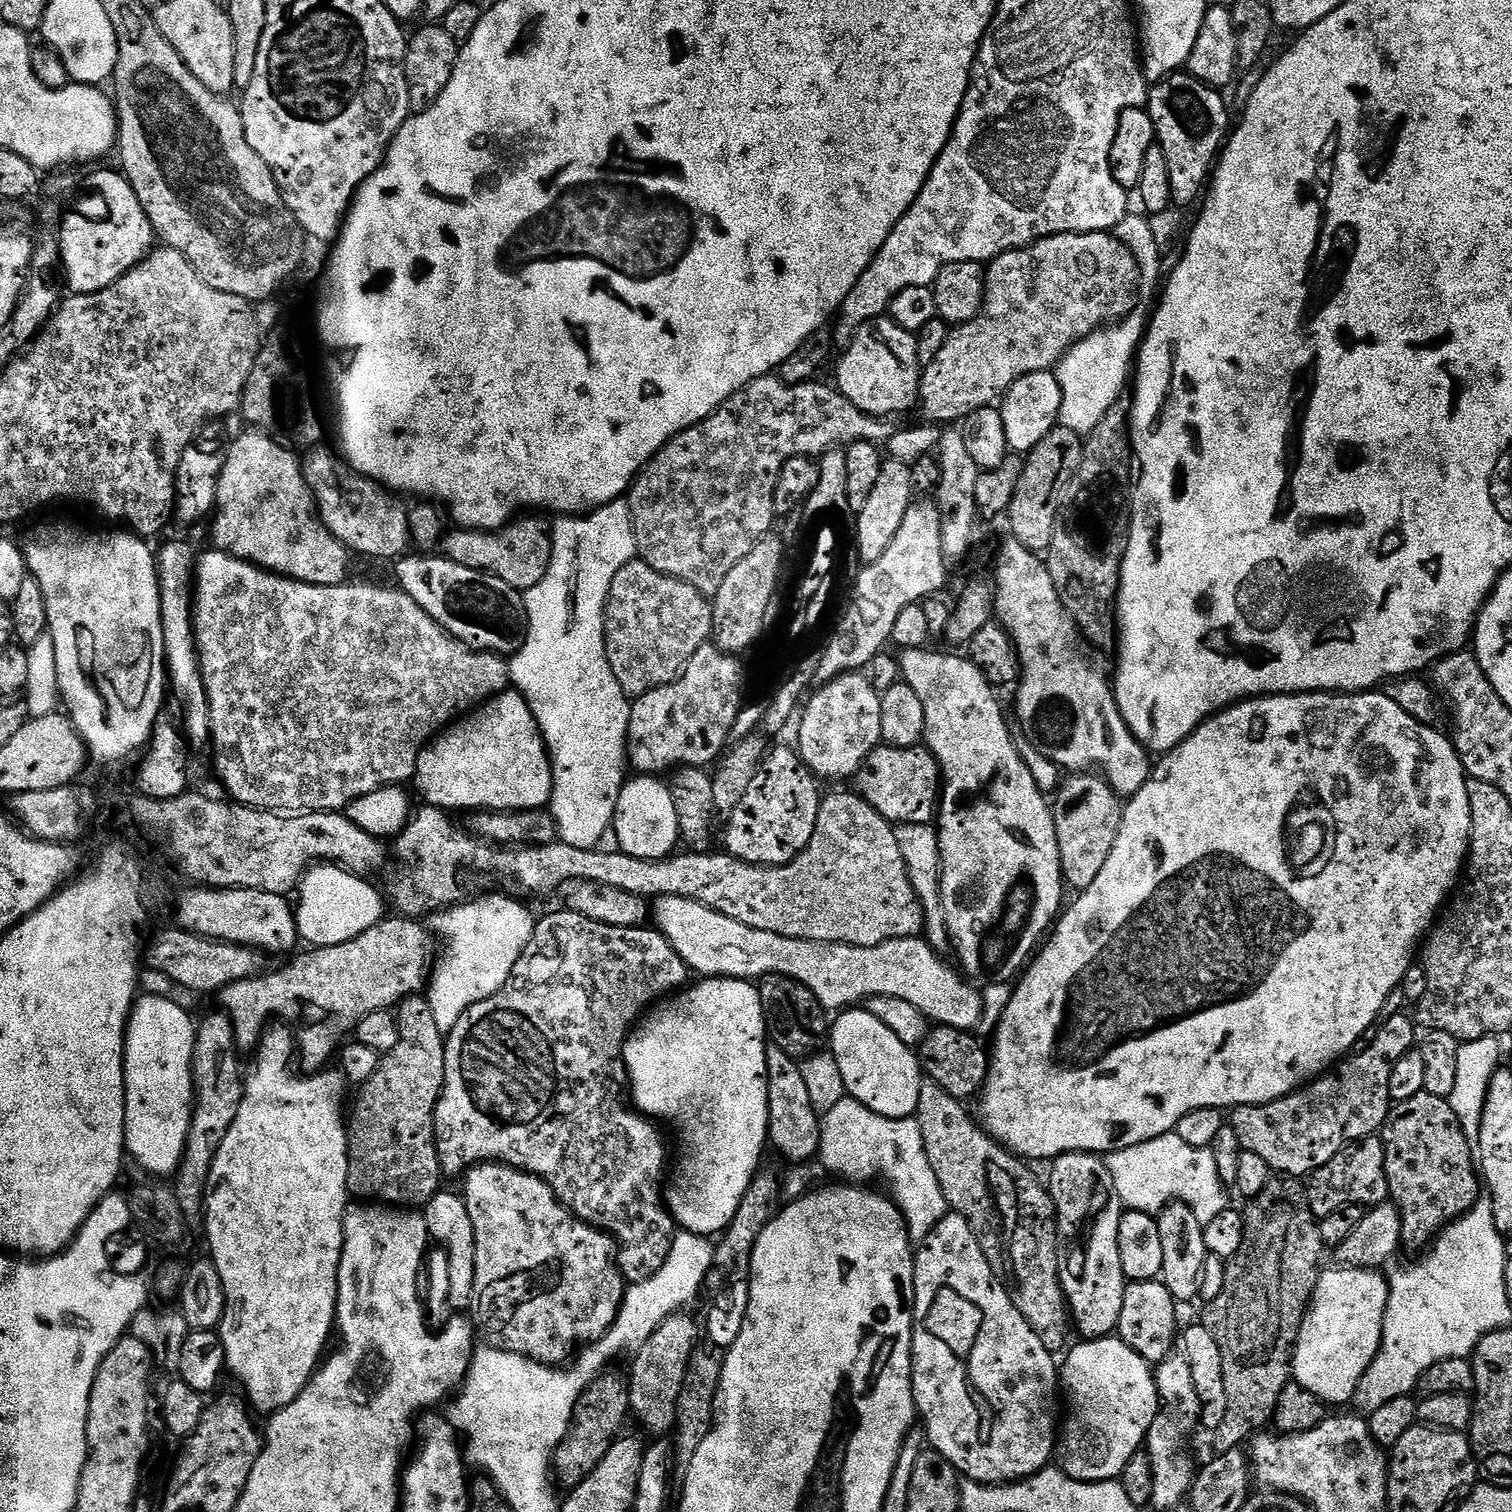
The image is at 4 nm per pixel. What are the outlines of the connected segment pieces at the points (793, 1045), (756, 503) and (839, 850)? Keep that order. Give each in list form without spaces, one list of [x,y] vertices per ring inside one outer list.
[[[765,976],[759,989],[764,1017],[768,1020],[768,1035],[775,1047],[793,1058],[813,1056],[825,1047],[830,1036],[829,1013],[802,982],[789,976]]]
[[[779,375],[763,376],[726,398],[726,402],[700,424],[682,430],[682,434],[662,446],[626,493],[639,559],[662,574],[693,584],[709,598],[715,597],[726,574],[760,539],[773,531],[772,523],[778,520],[776,509],[760,508],[760,500],[771,501],[776,493],[778,474],[792,456],[823,454],[840,445],[857,444],[859,440],[880,446],[897,432],[895,419],[866,414],[831,383],[820,383],[787,384]]]
[[[855,791],[832,792],[823,797],[818,810],[818,826],[814,826],[814,834],[806,846],[789,864],[747,864],[745,860],[739,860],[733,856],[720,852],[704,852],[708,850],[684,850],[679,854],[667,856],[665,860],[642,860],[639,861],[640,885],[638,891],[645,898],[659,898],[661,896],[677,896],[678,898],[690,898],[694,902],[702,902],[702,906],[710,906],[710,910],[718,910],[718,914],[726,914],[726,918],[734,918],[734,922],[742,922],[742,926],[750,926],[754,930],[766,930],[770,934],[785,936],[791,940],[809,940],[815,944],[849,944],[859,948],[869,948],[884,944],[888,940],[911,940],[919,937],[924,932],[924,908],[920,900],[916,897],[914,886],[908,877],[906,862],[902,858],[902,850],[898,850],[898,838],[894,825],[870,802],[866,802],[864,797]]]

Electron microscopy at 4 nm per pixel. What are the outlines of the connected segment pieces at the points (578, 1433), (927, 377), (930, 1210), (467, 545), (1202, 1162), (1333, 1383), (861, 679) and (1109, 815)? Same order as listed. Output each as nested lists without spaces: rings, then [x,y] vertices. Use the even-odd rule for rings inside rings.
[[[613,1370],[605,1371],[596,1377],[594,1383],[588,1385],[574,1406],[574,1414],[570,1426],[566,1430],[564,1440],[556,1447],[554,1453],[554,1476],[557,1481],[565,1484],[565,1489],[571,1490],[590,1474],[594,1474],[598,1462],[606,1458],[606,1450],[625,1431],[624,1419],[629,1419],[628,1407],[629,1381],[624,1380]]]
[[[1067,232],[1066,234],[1054,234],[1041,240],[1035,240],[1024,248],[1012,248],[1009,252],[1003,252],[993,260],[987,261],[984,274],[984,305],[980,313],[974,319],[965,324],[953,327],[948,333],[945,345],[938,352],[938,356],[923,369],[920,378],[920,399],[918,401],[919,411],[924,411],[923,419],[935,422],[940,426],[948,426],[953,422],[963,422],[974,410],[991,408],[1001,399],[1006,392],[1014,386],[1024,375],[1034,374],[1035,371],[1049,371],[1055,369],[1061,358],[1078,343],[1099,328],[1119,322],[1132,312],[1138,303],[1140,290],[1140,271],[1138,262],[1134,258],[1131,248],[1123,244],[1112,232]]]
[[[845,1096],[821,1119],[818,1160],[826,1169],[838,1172],[841,1179],[854,1184],[882,1178],[891,1199],[904,1215],[908,1237],[914,1242],[923,1242],[950,1211],[926,1155],[921,1126],[915,1117],[888,1119]]]
[[[521,515],[495,530],[453,527],[453,532],[445,534],[439,551],[448,559],[458,562],[458,566],[470,566],[470,570],[502,578],[506,586],[514,586],[521,594],[529,592],[534,586],[538,586],[538,582],[542,582],[542,578],[546,578],[552,557],[552,530],[549,521],[539,520],[536,516],[539,515]]]
[[[1175,1132],[1160,1135],[1138,1146],[1117,1149],[1107,1155],[1105,1164],[1111,1175],[1111,1187],[1115,1197],[1123,1203],[1125,1209],[1159,1214],[1169,1204],[1179,1202],[1192,1210],[1198,1222],[1205,1225],[1214,1222],[1214,1218],[1218,1218],[1218,1214],[1222,1214],[1229,1207],[1230,1200],[1224,1193],[1227,1192],[1226,1185],[1220,1181],[1212,1149],[1189,1146]]]
[[[1332,1266],[1329,1272],[1328,1269],[1321,1271],[1318,1282],[1314,1286],[1308,1312],[1304,1316],[1296,1339],[1296,1349],[1292,1351],[1292,1376],[1295,1383],[1310,1390],[1310,1394],[1324,1401],[1325,1405],[1347,1405],[1352,1399],[1362,1374],[1366,1374],[1366,1370],[1380,1353],[1382,1326],[1388,1305],[1388,1280],[1380,1277],[1380,1274],[1379,1271],[1370,1268]]]
[[[847,672],[827,684],[821,685],[800,719],[797,751],[804,764],[821,779],[851,779],[883,741],[881,693],[862,672]]]
[[[1072,774],[1067,778],[1069,780],[1064,780],[1055,793],[1052,817],[1056,823],[1065,885],[1083,890],[1098,878],[1102,866],[1106,866],[1106,858],[1110,858],[1110,850],[1114,850],[1114,842],[1118,842],[1124,804],[1103,775]]]

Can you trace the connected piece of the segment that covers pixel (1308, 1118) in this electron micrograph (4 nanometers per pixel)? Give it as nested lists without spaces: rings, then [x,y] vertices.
[[[1401,1014],[1383,1021],[1375,1029],[1374,1042],[1370,1042],[1366,1050],[1341,1059],[1327,1072],[1304,1087],[1297,1088],[1289,1096],[1283,1096],[1269,1104],[1237,1106],[1231,1109],[1230,1125],[1238,1136],[1241,1149],[1258,1154],[1258,1158],[1263,1158],[1266,1166],[1270,1166],[1273,1173],[1281,1177],[1307,1178],[1314,1170],[1318,1170],[1318,1166],[1326,1166],[1326,1162],[1330,1162],[1330,1158],[1334,1158],[1334,1154],[1338,1154],[1347,1144],[1360,1140],[1363,1136],[1379,1133],[1393,1103],[1390,1098],[1390,1073],[1394,1071],[1394,1062],[1413,1051],[1417,1043],[1418,1028],[1413,1017],[1408,1016]]]

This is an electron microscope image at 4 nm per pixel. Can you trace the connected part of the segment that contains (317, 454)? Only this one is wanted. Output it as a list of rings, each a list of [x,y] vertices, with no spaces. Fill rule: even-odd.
[[[316,448],[302,460],[304,477],[310,486],[312,497],[316,499],[320,520],[357,557],[373,556],[376,560],[389,562],[403,557],[412,544],[408,508],[400,501],[403,499],[383,486],[377,487],[367,478],[361,479],[361,484],[351,484],[344,477],[345,461],[333,452],[328,448]]]

